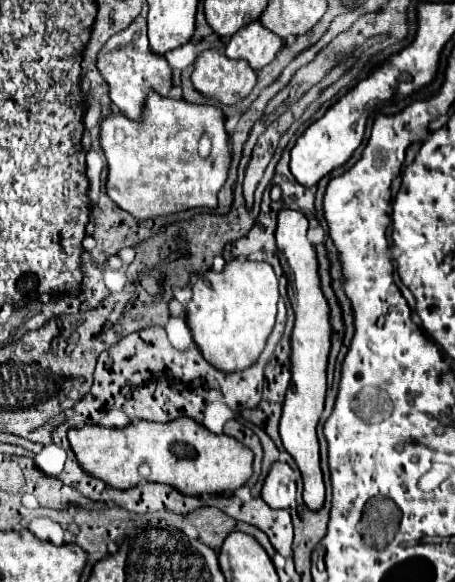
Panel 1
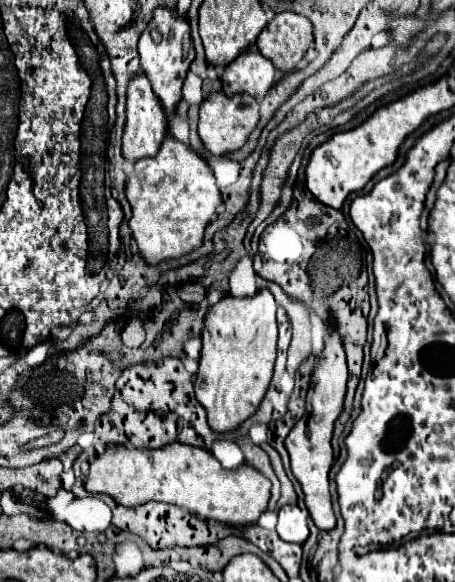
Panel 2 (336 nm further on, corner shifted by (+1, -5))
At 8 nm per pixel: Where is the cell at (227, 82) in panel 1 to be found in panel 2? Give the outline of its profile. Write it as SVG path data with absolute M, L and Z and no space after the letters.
M209 93L199 111L199 137L211 155L239 151L259 121L259 103L249 95L227 97L225 93Z

